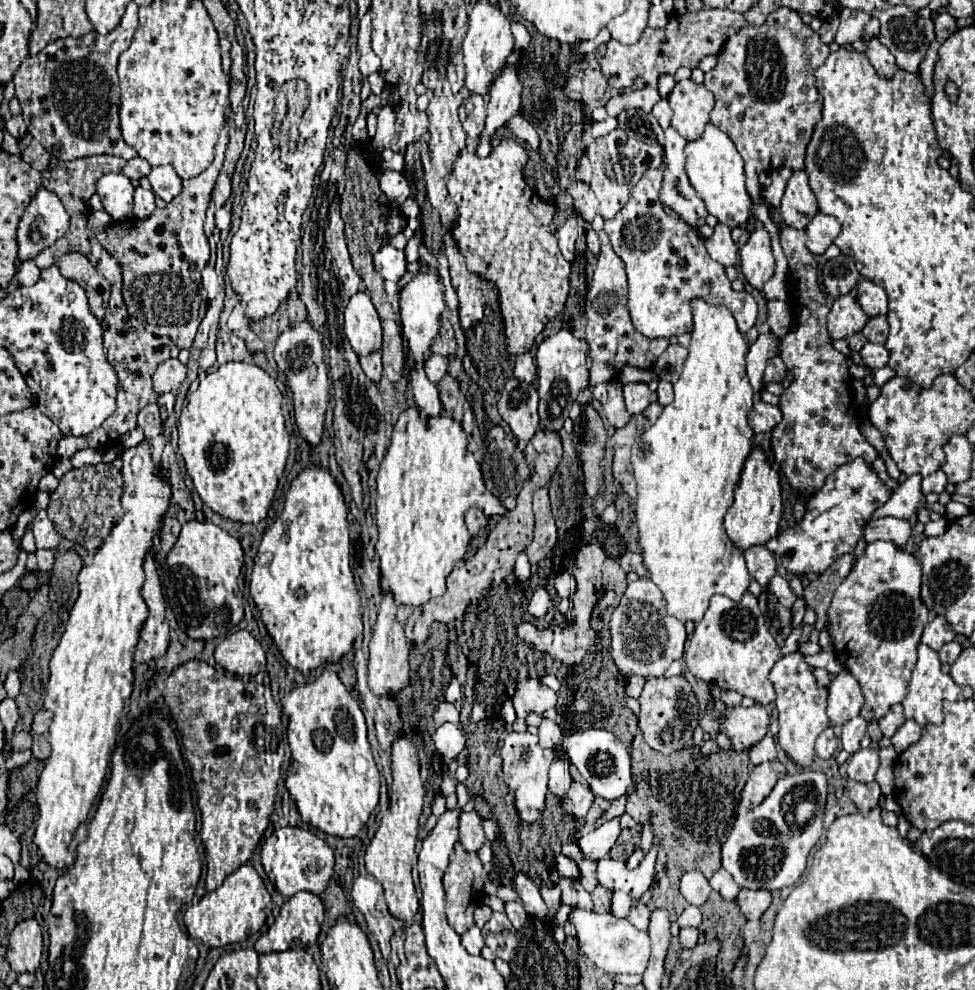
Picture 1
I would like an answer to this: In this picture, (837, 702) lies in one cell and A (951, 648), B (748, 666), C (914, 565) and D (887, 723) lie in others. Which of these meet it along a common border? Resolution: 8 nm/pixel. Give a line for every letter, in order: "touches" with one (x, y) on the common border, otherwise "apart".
A: apart
B: apart
C: touches (858, 685)
D: apart

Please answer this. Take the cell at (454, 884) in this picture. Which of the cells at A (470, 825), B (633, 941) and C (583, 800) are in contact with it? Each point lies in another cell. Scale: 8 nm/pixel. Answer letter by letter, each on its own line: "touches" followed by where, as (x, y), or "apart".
A: touches (465, 848)
B: apart
C: apart

